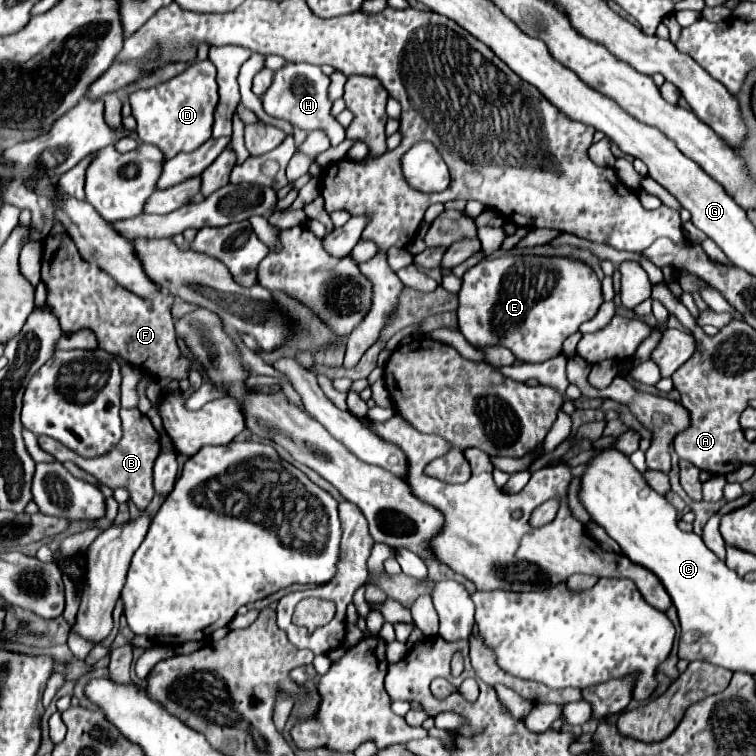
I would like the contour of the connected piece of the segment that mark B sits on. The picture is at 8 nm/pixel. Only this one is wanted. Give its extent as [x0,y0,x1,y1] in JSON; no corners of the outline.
[39,408,156,510]

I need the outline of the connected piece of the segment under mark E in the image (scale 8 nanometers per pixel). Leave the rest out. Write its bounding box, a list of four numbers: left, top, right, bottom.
[457,254,603,364]

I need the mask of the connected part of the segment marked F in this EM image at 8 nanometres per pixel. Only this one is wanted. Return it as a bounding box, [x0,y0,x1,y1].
[41,232,193,382]

